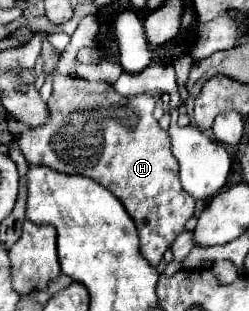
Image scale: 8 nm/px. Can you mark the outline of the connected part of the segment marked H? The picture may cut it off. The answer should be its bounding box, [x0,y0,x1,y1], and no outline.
[19,72,195,266]

